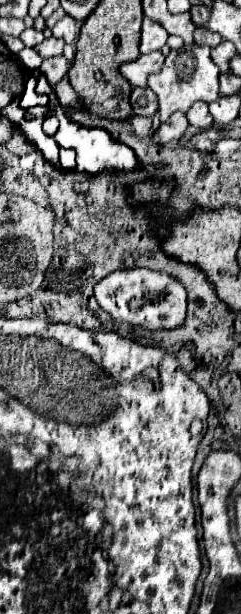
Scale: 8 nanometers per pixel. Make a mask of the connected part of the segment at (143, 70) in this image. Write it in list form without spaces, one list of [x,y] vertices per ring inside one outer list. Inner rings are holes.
[[[156,50],[156,52],[148,52],[148,54],[140,54],[136,60],[132,62],[126,62],[120,66],[120,72],[124,78],[130,80],[130,84],[136,88],[136,86],[146,86],[146,78],[152,74],[152,72],[160,72],[162,64],[164,64],[164,54],[162,50]]]

